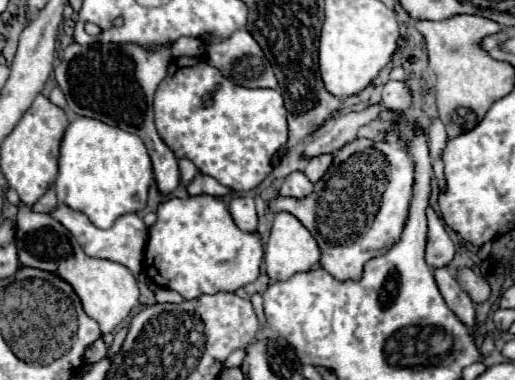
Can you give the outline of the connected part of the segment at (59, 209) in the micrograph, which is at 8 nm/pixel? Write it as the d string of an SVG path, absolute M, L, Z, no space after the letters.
M59 203L55 209L51 209L49 215L53 215L53 219L57 219L63 227L67 227L75 235L77 243L83 247L83 251L89 257L109 259L109 261L115 261L115 263L121 263L121 265L129 267L133 273L141 273L141 269L143 269L141 259L143 259L143 251L145 251L145 243L147 243L147 225L135 213L121 215L113 223L113 227L109 227L109 229L95 227L85 213L75 211L75 209L71 209L71 207L63 205L63 203Z

